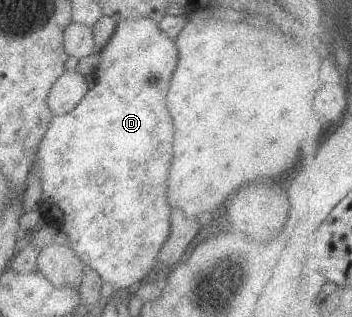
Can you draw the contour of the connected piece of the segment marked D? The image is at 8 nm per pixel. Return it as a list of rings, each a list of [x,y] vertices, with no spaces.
[[[133,18],[133,20],[121,20],[115,26],[115,30],[113,30],[113,34],[111,34],[111,38],[107,40],[107,44],[101,48],[99,51],[99,64],[97,64],[97,68],[95,68],[95,72],[91,74],[91,78],[94,80],[93,86],[87,90],[87,94],[77,102],[77,106],[73,108],[70,112],[67,112],[65,115],[57,116],[53,115],[53,118],[49,120],[49,128],[45,128],[45,134],[43,134],[43,140],[39,142],[39,146],[37,146],[37,150],[35,150],[35,160],[31,166],[35,163],[36,171],[39,174],[40,178],[40,187],[41,187],[41,196],[43,196],[43,200],[45,200],[45,204],[55,204],[61,212],[65,212],[65,216],[67,216],[67,220],[75,220],[75,224],[69,224],[69,230],[71,230],[71,226],[73,226],[73,230],[77,230],[77,238],[69,238],[69,243],[67,247],[78,256],[78,258],[84,263],[84,265],[91,270],[95,271],[102,282],[109,282],[109,284],[113,284],[117,289],[115,293],[113,293],[113,297],[111,299],[117,300],[121,295],[128,293],[134,286],[136,286],[149,272],[152,272],[155,268],[157,268],[157,262],[155,258],[157,257],[157,252],[159,252],[159,248],[161,248],[161,244],[165,242],[165,238],[167,238],[167,234],[169,234],[169,206],[167,206],[167,172],[169,172],[169,164],[171,164],[171,152],[173,152],[173,124],[171,124],[171,118],[169,118],[169,112],[167,112],[167,106],[165,106],[165,94],[167,94],[167,88],[169,88],[169,78],[171,78],[171,74],[173,74],[173,70],[175,70],[175,62],[177,62],[177,50],[175,50],[175,42],[173,40],[169,40],[159,28],[157,28],[157,24],[155,22],[151,22],[149,18]]]

